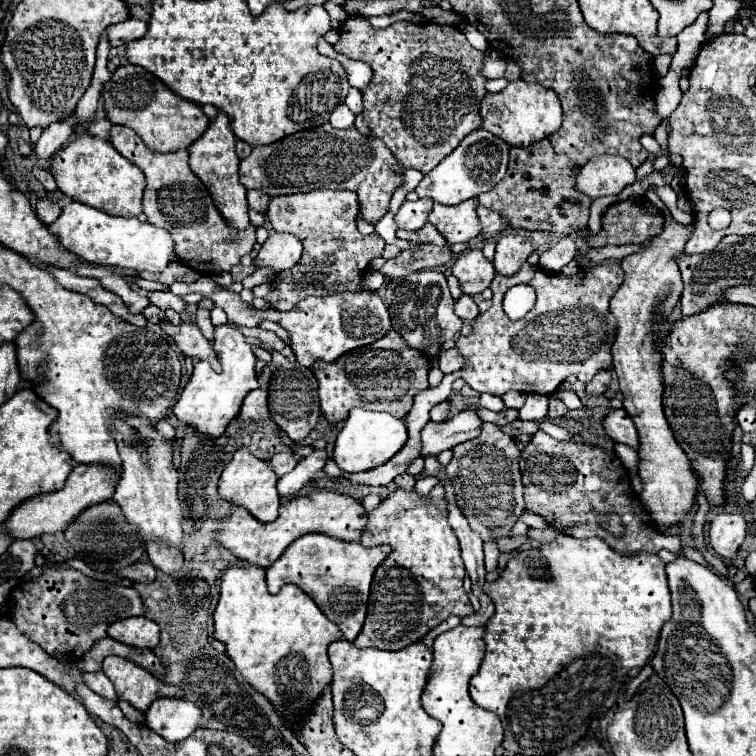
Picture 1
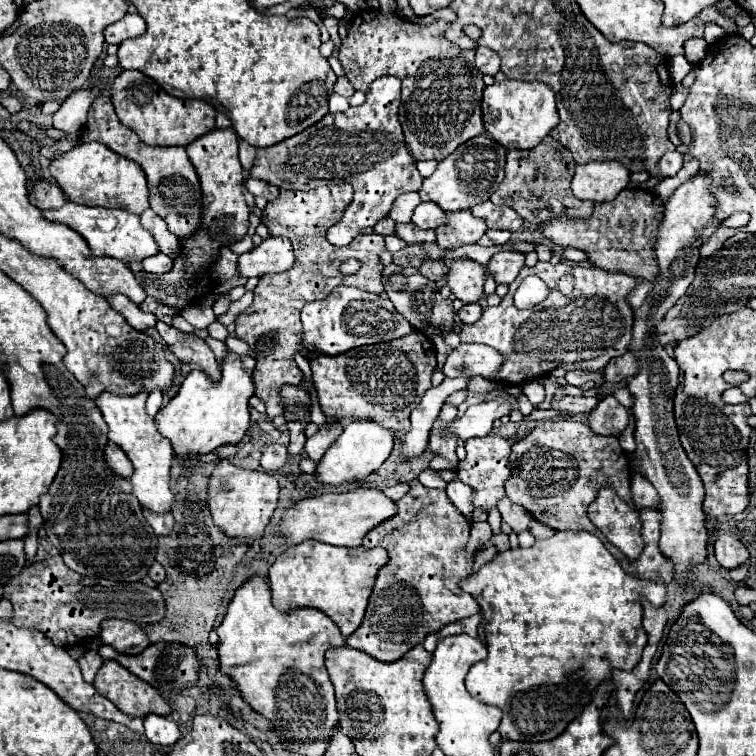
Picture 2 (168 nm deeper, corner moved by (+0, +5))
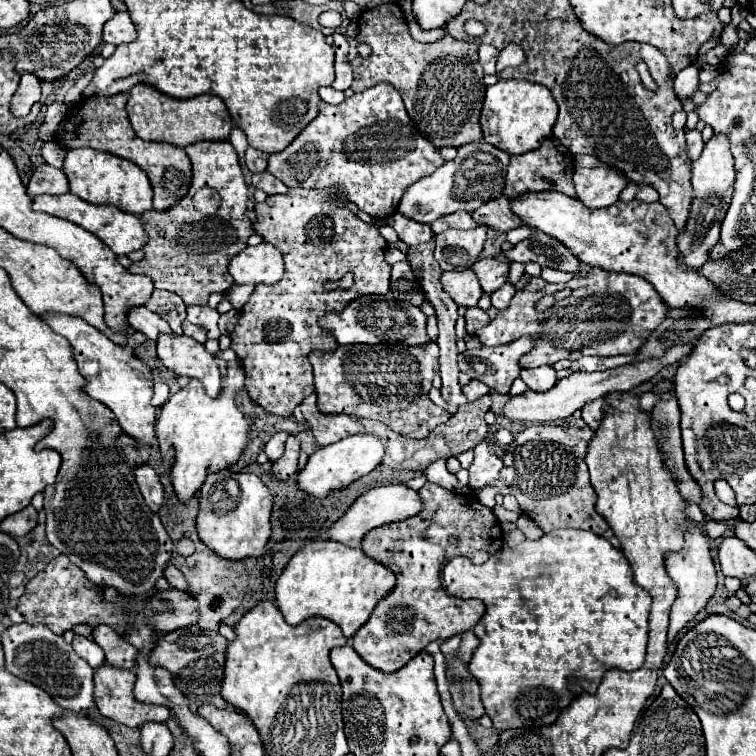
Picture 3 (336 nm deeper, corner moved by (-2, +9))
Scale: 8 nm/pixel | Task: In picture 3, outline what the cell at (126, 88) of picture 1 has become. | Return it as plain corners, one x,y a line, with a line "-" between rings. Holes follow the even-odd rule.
137,84
137,88
129,92
127,114
139,138
153,142
167,142
179,148
185,148
201,140
229,140
229,132
233,128
233,120
219,96
201,94
197,98
175,100
147,84

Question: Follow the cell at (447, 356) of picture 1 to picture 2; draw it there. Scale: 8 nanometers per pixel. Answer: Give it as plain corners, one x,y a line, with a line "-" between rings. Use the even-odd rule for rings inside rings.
461,342
445,360
443,372
449,378
455,376
483,376
493,380
497,368
501,366
503,358
489,346
481,344
465,344

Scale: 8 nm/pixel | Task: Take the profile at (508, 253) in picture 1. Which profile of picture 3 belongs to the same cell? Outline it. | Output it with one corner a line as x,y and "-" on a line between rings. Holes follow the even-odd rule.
481,258
477,260
471,270
475,272
479,284
481,284
481,290
485,294
493,294
495,290
499,290
505,282
507,282
507,276
509,276
509,266
507,264
501,264
493,258

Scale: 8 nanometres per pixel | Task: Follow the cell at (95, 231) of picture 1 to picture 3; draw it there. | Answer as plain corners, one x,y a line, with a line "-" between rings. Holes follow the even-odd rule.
71,192
61,194
61,196
35,196
33,208
37,212
45,212
45,214
69,220
69,222
89,230
99,240
103,240
115,254
129,254
133,250
141,250
141,246
147,242
147,236
145,236
145,230
143,230
139,216
121,212
119,208
113,208
113,206
93,206
93,204
83,202
81,198
73,196

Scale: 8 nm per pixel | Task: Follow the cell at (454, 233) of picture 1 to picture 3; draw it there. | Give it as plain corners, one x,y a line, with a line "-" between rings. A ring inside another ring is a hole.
477,226
473,230
447,230
435,240
435,260
439,262
443,272
471,268
483,250
485,238
485,226

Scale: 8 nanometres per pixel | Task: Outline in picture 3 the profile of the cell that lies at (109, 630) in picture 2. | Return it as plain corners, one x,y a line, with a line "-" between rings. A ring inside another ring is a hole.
101,624
93,630
93,640
103,648
105,652
105,660
111,666
123,668
123,670
133,670
135,666
135,648
131,644
127,644
123,640
123,636
119,636
117,632
113,632
111,626

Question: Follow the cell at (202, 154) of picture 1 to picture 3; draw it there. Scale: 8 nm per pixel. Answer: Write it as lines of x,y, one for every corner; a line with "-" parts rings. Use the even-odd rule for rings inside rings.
195,142
189,144
185,152
193,164
189,192
165,212
149,210
141,214
149,240
143,246
143,260
133,262
127,270
131,274
147,274
155,288
175,292
183,298
185,306
207,306
207,298
213,292
225,292
231,288
233,278
227,272
227,264
233,256
247,248
247,240
253,234
251,222
245,216
249,196
237,152
229,142
-
203,186
209,186
221,194
221,206
215,216
191,212
191,198
-
185,224
189,224
189,228
183,228

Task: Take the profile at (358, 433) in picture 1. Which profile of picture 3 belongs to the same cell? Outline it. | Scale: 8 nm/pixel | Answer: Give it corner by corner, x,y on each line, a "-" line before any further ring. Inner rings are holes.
357,434
357,436
349,436
343,438
335,444
317,448
303,470
299,470
297,474
297,486
303,492
309,492
315,498
327,498
331,492
335,490
343,490
347,488
351,482
359,480
361,476
367,476
371,470
375,470
381,464
383,458
383,444
379,438
371,436
371,434

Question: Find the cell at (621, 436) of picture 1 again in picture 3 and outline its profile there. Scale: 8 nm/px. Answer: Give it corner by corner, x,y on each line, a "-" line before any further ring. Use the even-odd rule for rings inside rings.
599,398
599,400
591,400
587,402
583,408
581,408
581,418
587,422
587,426
591,426
593,430
597,430
597,426
601,424
603,420
603,404
605,400

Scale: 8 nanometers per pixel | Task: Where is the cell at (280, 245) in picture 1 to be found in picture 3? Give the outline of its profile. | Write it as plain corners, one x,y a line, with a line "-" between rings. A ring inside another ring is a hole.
271,244
247,246
229,262
229,274
237,284
275,284
283,276
283,256

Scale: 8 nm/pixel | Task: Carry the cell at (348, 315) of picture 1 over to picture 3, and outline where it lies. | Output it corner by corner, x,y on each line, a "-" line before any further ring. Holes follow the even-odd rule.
391,294
385,296
361,296
353,300
341,314
323,316
323,328
327,328
339,344
405,344
423,346
433,342
427,336
427,316
413,304
403,304

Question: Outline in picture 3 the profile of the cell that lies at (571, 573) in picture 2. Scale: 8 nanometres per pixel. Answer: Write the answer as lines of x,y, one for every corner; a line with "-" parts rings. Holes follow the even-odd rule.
553,530
553,532
545,534
545,536
541,536
539,540
525,540
515,548
505,546
481,566
473,564
469,558
453,558
445,566
443,576
445,576
445,582
447,582
447,592
451,596
461,598
461,600
477,598
477,600
481,600
485,604
485,616
475,626
475,636
479,638
479,646
473,650
471,662
469,662
469,672
481,684
481,700
483,700
485,712
493,720
493,728
497,728
497,730
553,724
553,720
561,714
561,710
567,708
569,702
573,700
573,694
567,690
569,684
577,684
585,692
595,694
599,684
601,684
601,676
607,670
619,668
619,670
625,670
625,672
633,672
633,670
641,668
643,662
645,662
647,618
649,618
649,608
651,608
651,596
649,596
647,590
633,584
633,570
631,570
627,558
623,556
623,552
613,548
609,540
603,540
601,536
595,536
593,532
587,532
587,530

